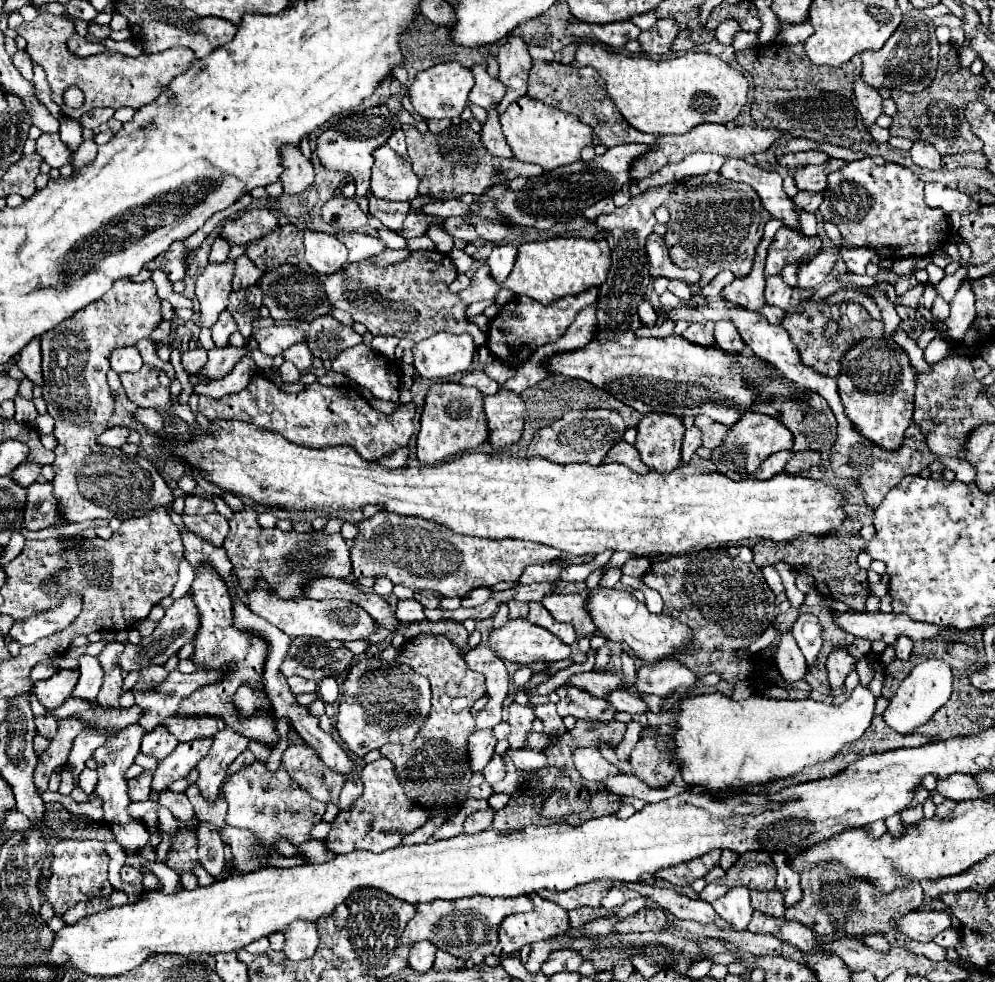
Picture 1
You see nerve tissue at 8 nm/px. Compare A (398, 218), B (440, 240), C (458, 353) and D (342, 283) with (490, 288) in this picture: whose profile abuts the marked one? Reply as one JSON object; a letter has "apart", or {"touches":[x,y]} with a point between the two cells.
{"A":"apart","B":"apart","C":"apart","D":{"touches":[462,300]}}

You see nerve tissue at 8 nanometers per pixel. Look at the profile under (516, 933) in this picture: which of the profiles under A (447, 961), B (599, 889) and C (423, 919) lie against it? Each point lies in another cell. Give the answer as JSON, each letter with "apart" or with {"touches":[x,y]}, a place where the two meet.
{"A":"apart","B":{"touches":[551,901]},"C":{"touches":[510,915]}}

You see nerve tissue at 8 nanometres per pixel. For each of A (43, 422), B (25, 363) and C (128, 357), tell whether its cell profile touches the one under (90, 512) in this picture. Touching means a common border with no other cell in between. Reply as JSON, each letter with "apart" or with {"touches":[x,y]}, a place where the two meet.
{"A":{"touches":[53,421]},"B":{"touches":[41,361]},"C":{"touches":[115,349]}}

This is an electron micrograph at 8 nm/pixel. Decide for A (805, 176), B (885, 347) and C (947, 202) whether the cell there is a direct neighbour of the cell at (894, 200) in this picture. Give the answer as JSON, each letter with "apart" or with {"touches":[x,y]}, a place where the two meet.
{"A":{"touches":[826,183]},"B":"apart","C":{"touches":[928,205]}}

